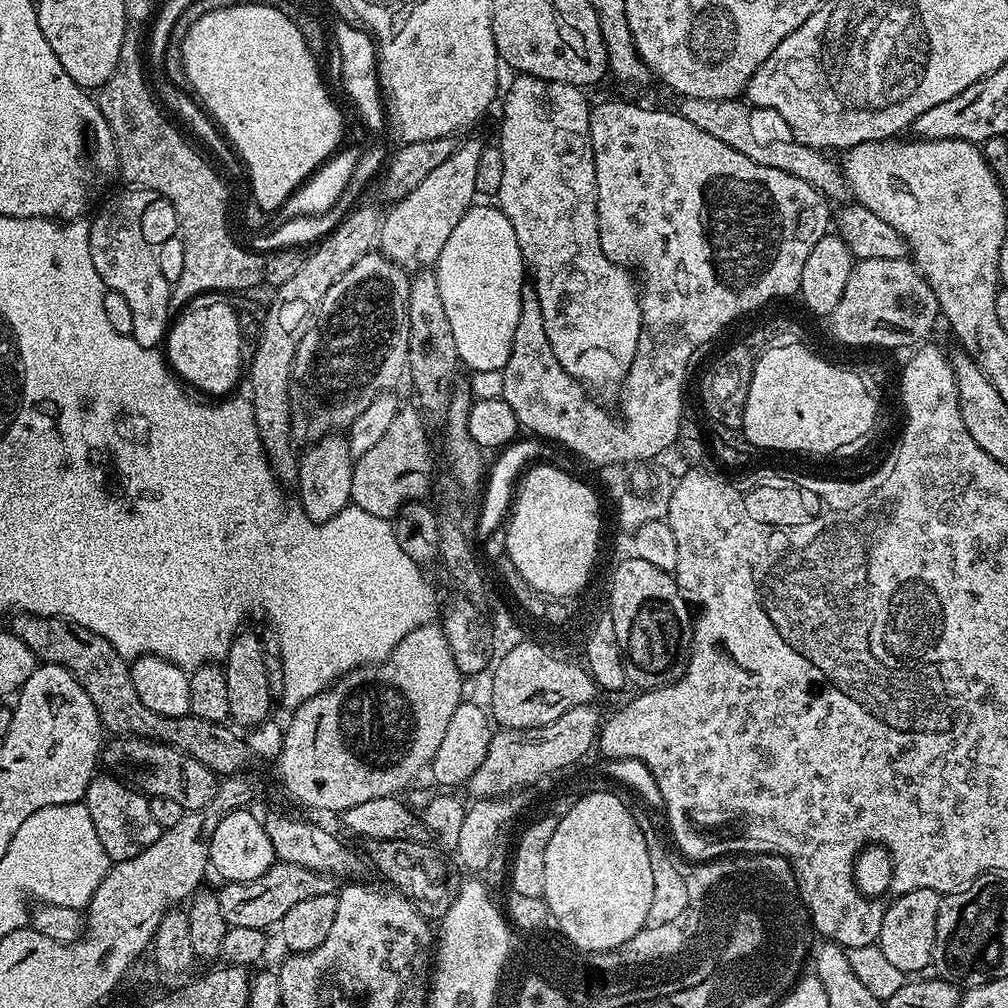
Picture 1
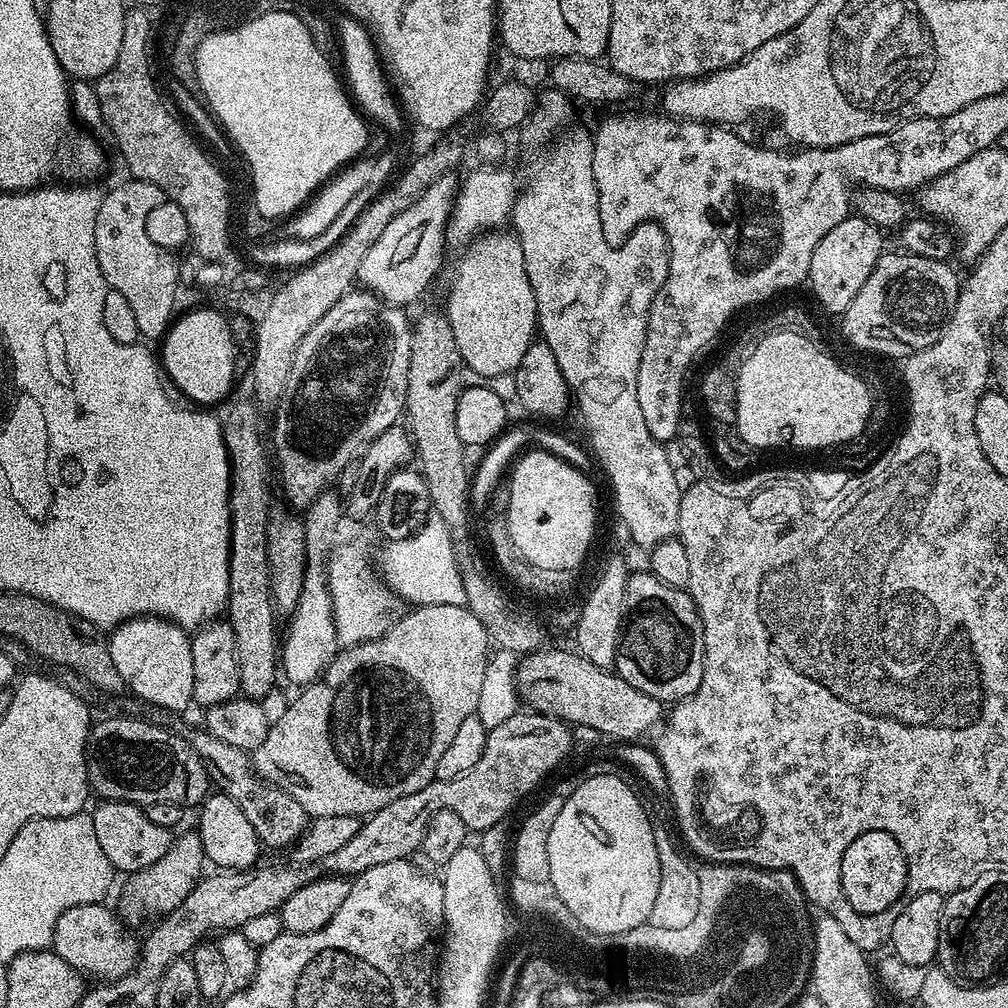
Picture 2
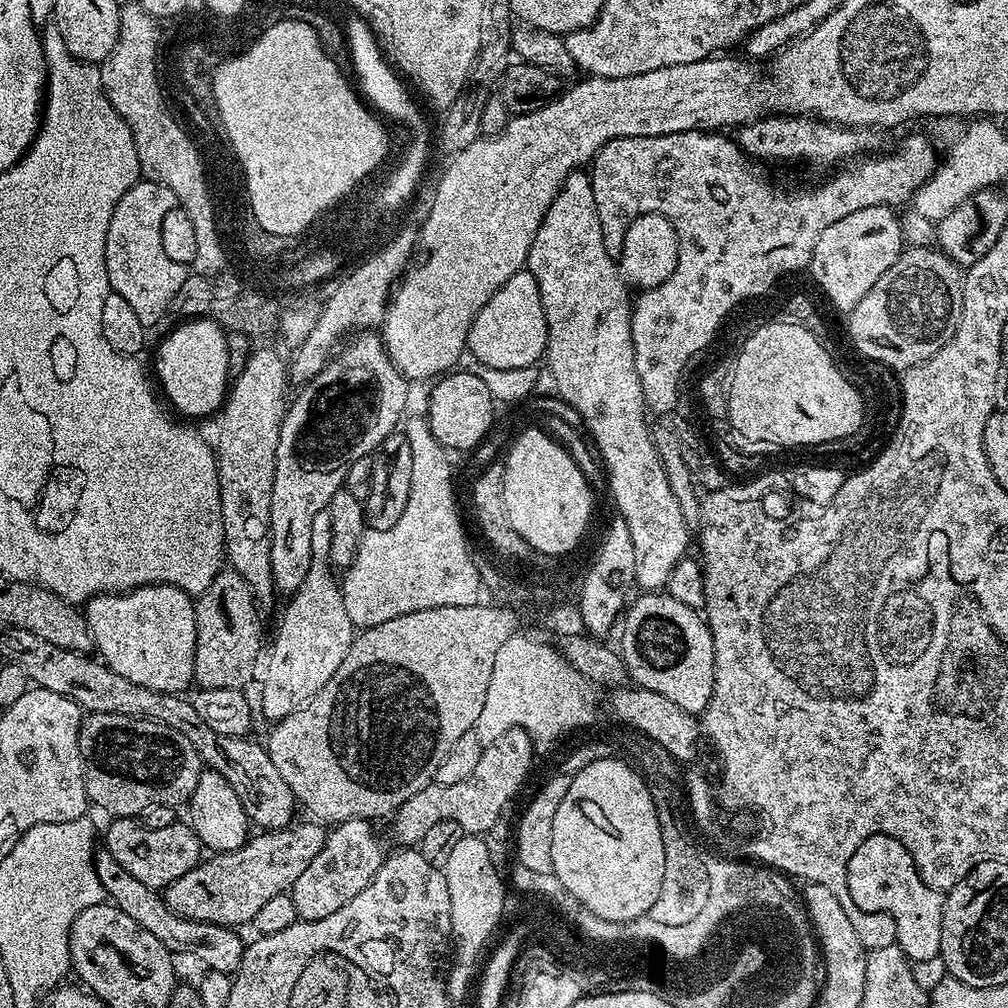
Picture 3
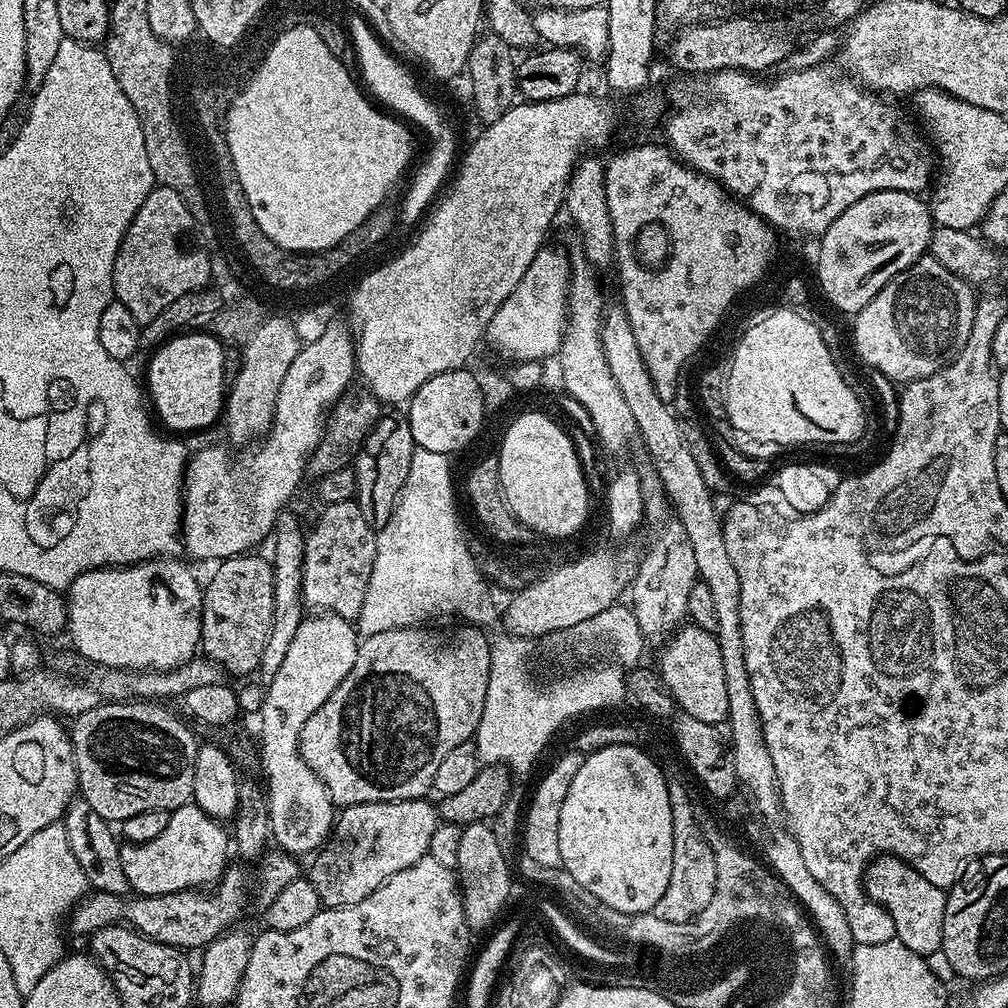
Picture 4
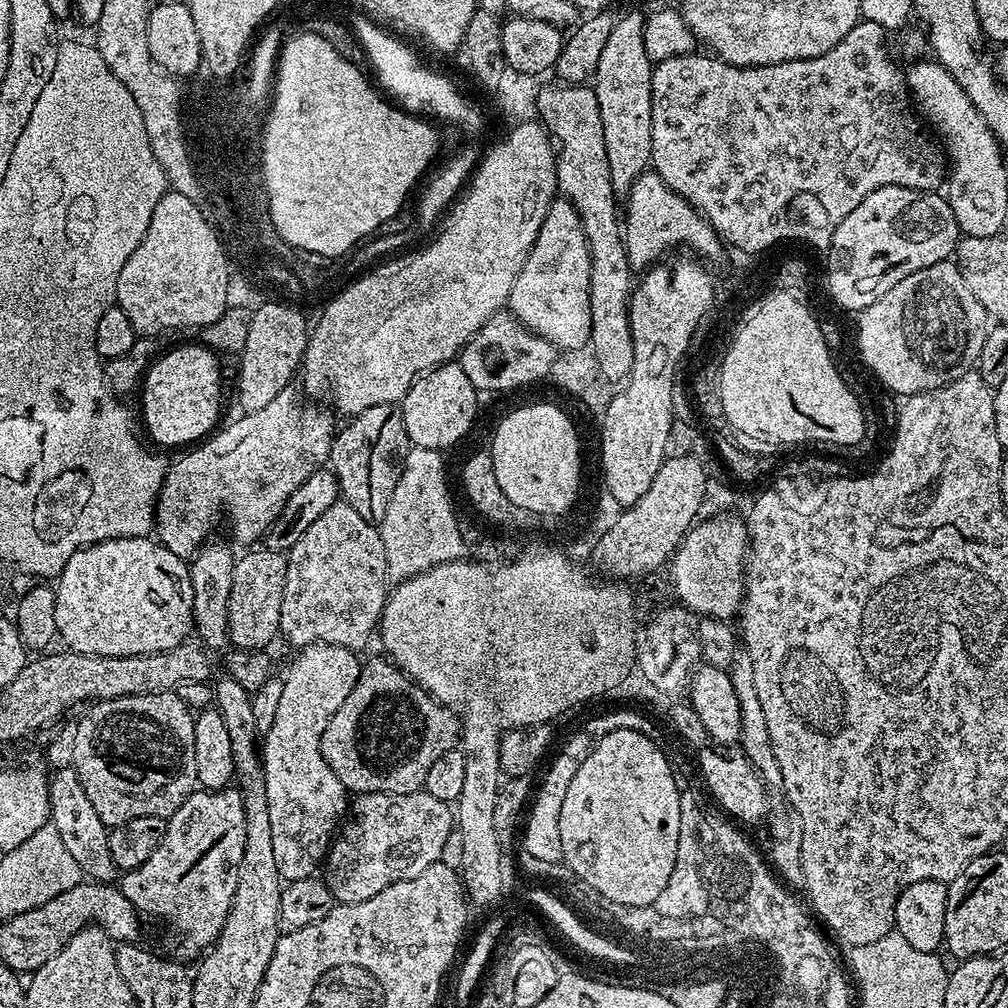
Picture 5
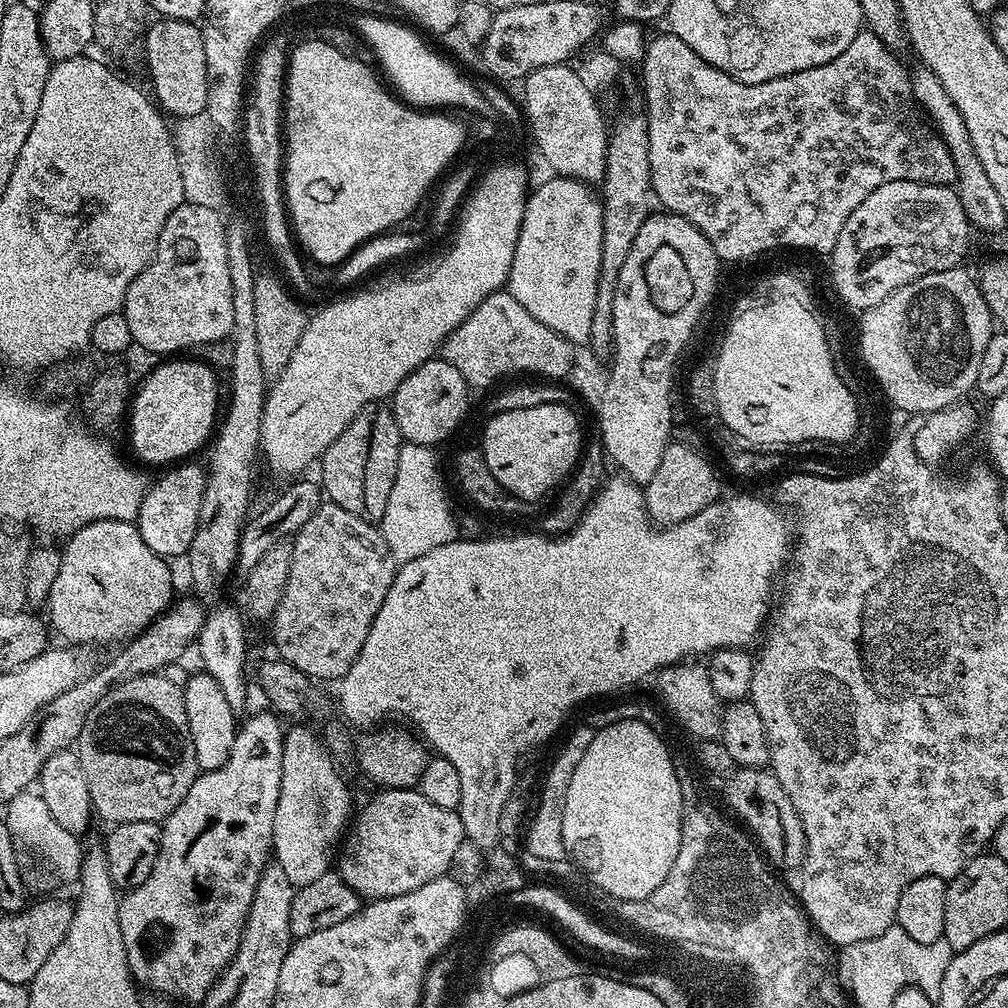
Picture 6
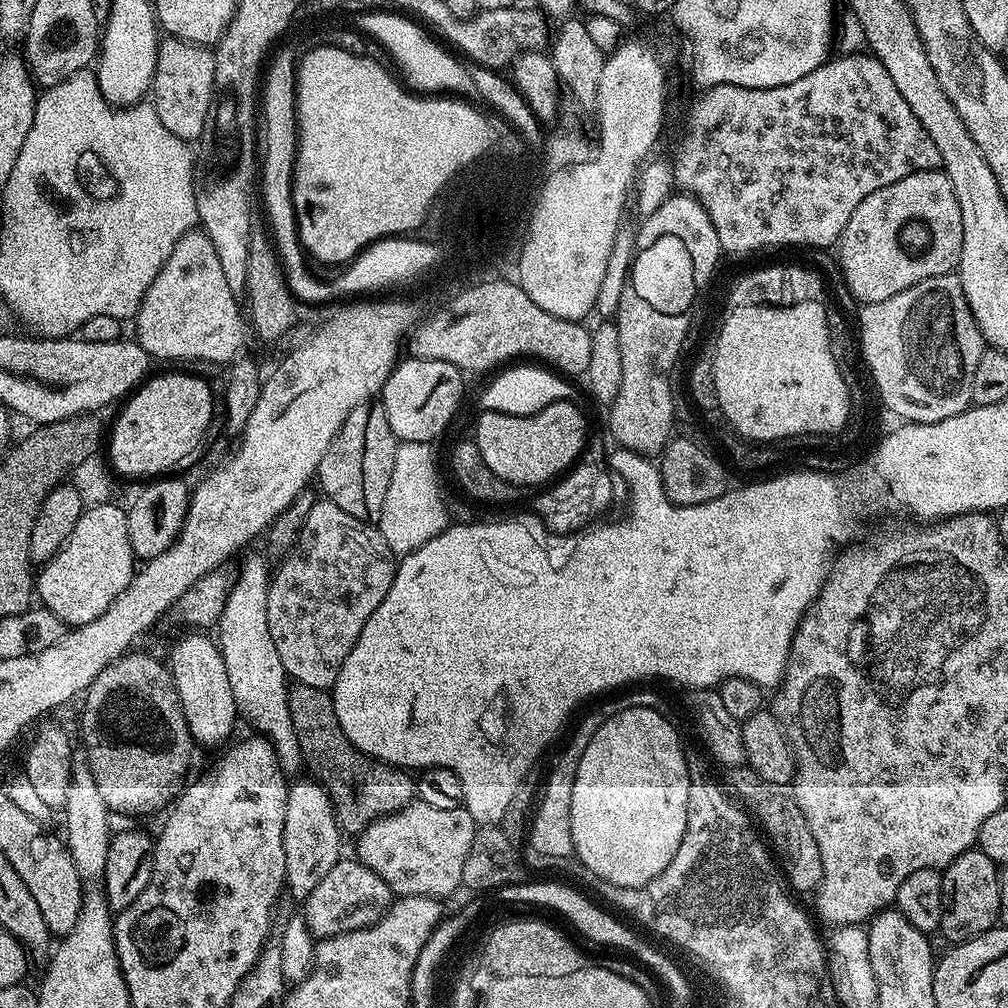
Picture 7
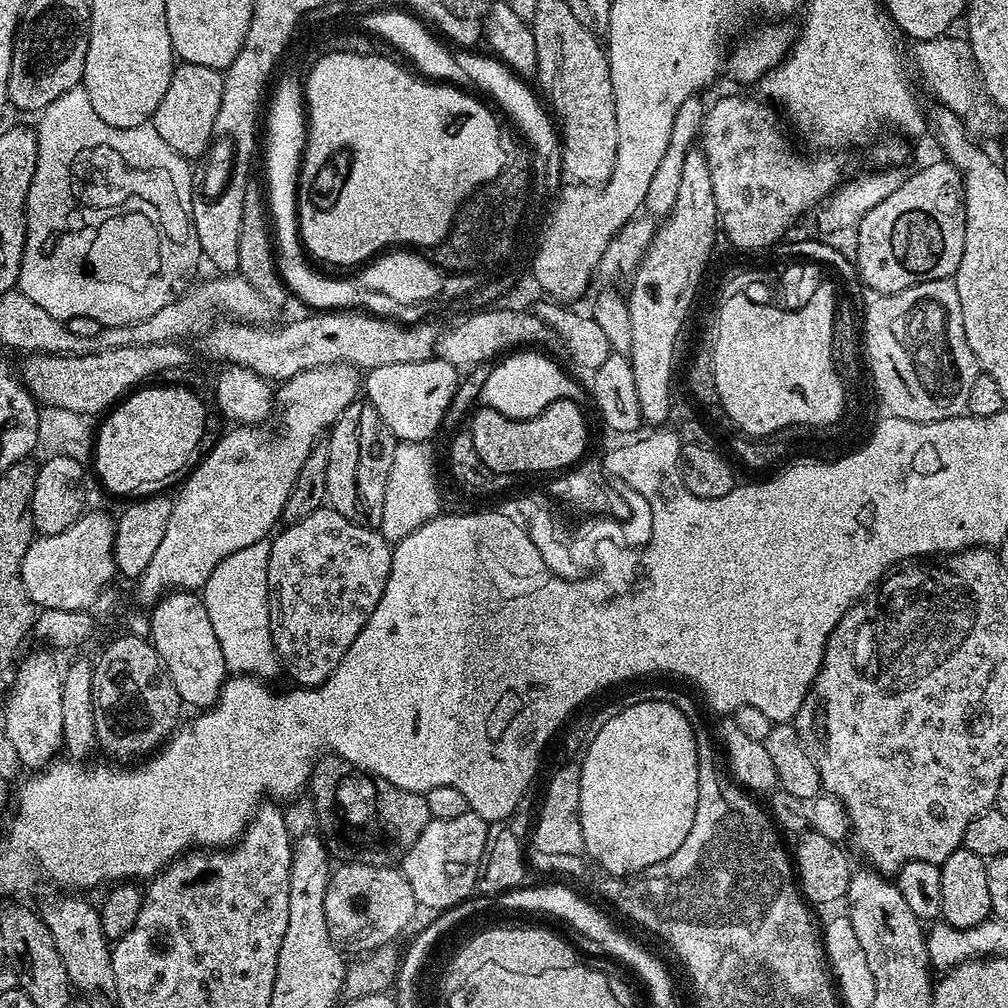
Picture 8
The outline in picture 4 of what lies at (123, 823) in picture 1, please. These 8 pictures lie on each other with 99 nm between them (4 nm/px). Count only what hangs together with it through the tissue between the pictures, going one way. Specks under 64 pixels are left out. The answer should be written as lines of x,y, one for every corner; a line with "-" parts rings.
189,802
175,809
166,822
166,830
153,838
151,842
141,844
125,843
120,850
122,870
126,870
128,887
133,893
141,896
161,896
175,892
200,890
205,886
215,885
216,881
224,875
229,867
228,852
230,856
230,836
224,833
225,825
221,821
210,818
194,802

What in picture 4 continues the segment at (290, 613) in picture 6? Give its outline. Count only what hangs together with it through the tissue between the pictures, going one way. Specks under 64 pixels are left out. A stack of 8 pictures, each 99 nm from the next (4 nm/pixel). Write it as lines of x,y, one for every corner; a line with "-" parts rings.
355,499
324,504
324,513
304,537
302,594
305,609
355,621
366,599
366,586
374,566
376,532
366,522

